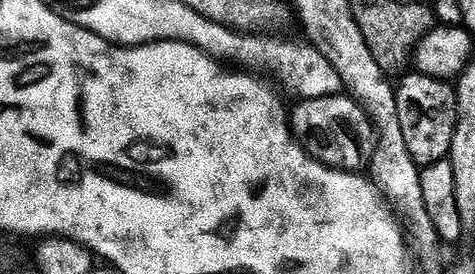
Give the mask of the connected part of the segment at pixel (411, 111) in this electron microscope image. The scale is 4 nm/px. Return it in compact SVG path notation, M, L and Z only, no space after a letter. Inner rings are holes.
M412 71L399 78L396 102L398 123L402 127L402 139L406 139L406 151L410 151L410 159L414 159L414 163L421 167L445 160L451 154L458 123L455 88L447 80Z

